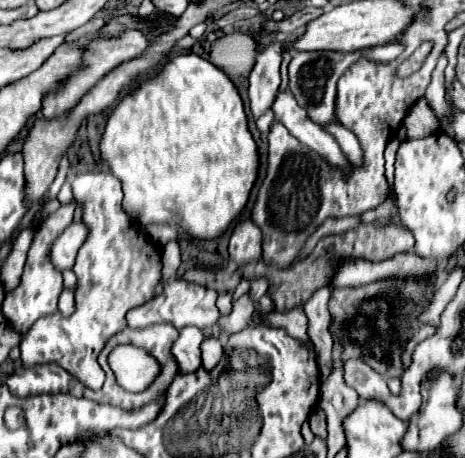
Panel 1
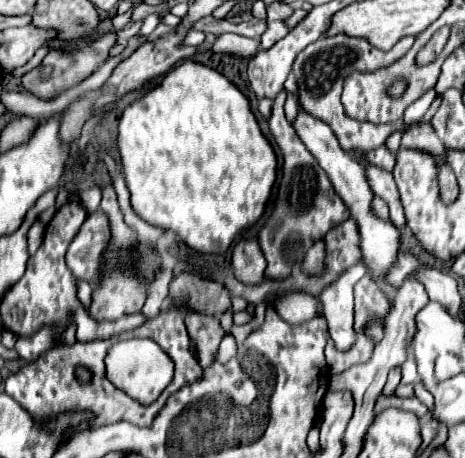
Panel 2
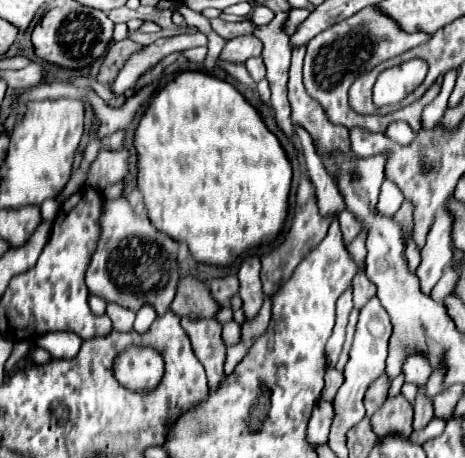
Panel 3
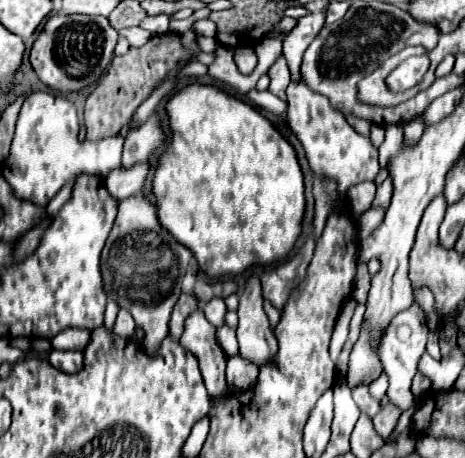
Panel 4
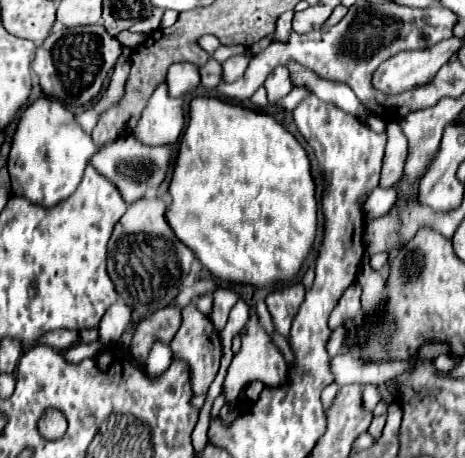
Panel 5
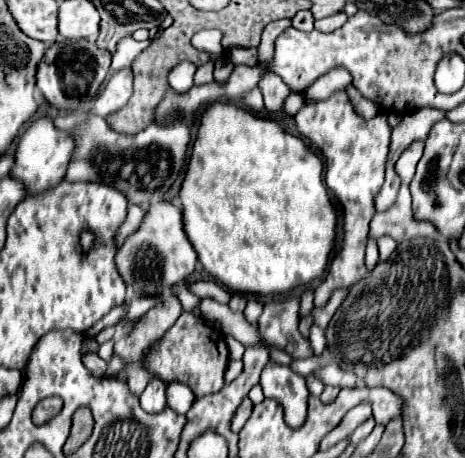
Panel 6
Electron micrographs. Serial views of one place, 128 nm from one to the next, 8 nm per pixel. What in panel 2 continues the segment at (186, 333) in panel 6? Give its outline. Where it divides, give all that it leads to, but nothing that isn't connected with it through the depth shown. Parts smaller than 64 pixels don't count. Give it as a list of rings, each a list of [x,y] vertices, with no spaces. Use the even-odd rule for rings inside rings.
[[[188,314],[184,320],[188,334],[192,338],[192,344],[198,354],[198,362],[202,368],[208,368],[214,362],[218,344],[224,338],[224,330],[214,316],[200,316],[200,314]]]

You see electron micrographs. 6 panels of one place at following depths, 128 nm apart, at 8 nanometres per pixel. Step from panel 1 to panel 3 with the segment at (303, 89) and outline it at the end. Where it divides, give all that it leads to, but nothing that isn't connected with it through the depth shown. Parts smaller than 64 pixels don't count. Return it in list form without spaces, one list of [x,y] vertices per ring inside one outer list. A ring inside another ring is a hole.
[[[370,4],[362,10],[358,10],[354,16],[322,30],[318,36],[314,36],[308,42],[308,50],[306,50],[306,58],[304,58],[304,86],[306,86],[308,94],[322,104],[322,108],[326,110],[332,124],[344,124],[346,128],[362,126],[372,132],[384,132],[390,122],[404,120],[416,132],[416,128],[420,128],[420,112],[422,112],[424,104],[430,104],[440,94],[440,82],[434,82],[434,90],[428,90],[414,104],[404,106],[402,110],[386,114],[386,116],[362,116],[362,114],[354,112],[348,104],[348,88],[360,74],[372,70],[380,62],[394,58],[396,54],[402,54],[402,52],[406,52],[418,44],[424,44],[428,40],[430,40],[430,34],[404,32],[396,20],[392,20],[378,8],[378,4]]]

